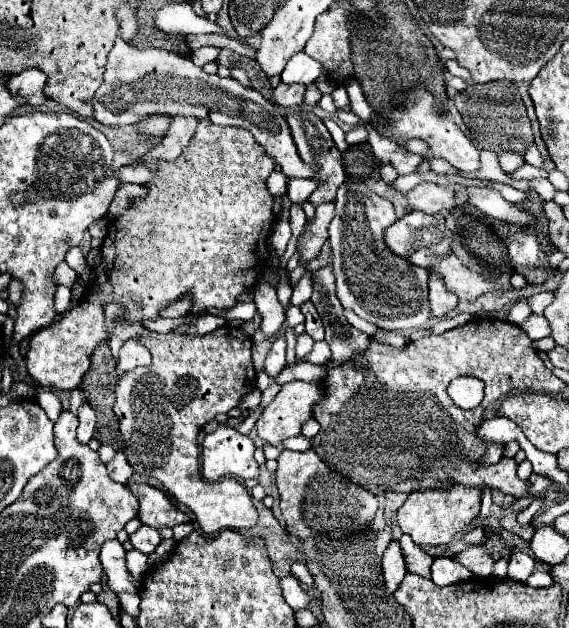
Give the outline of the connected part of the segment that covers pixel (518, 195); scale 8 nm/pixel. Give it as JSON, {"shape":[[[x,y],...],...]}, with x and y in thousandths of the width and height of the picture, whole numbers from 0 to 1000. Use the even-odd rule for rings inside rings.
{"shape":[[[851,290],[851,296],[854,299],[865,299],[865,303],[872,303],[872,306],[879,306],[893,322],[917,322],[921,318],[921,306],[910,306],[910,303],[903,303],[903,299],[896,299],[896,296],[886,296],[886,293],[872,293],[872,290]]]}

